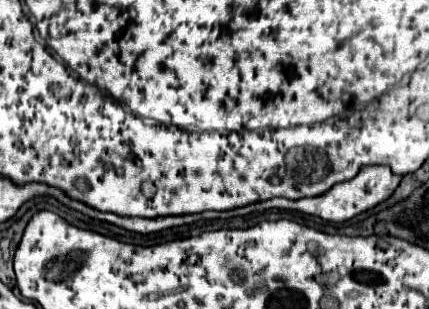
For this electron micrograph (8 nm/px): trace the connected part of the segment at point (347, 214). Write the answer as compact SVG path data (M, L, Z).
M374 166L374 168L362 168L362 172L358 176L354 176L350 182L336 184L322 196L300 198L300 200L286 200L286 198L276 197L262 202L266 202L266 211L275 208L304 212L304 214L310 214L310 216L318 216L318 218L322 218L326 222L340 224L340 222L346 222L346 220L350 220L350 218L354 218L354 216L378 206L380 202L388 200L392 196L392 192L398 188L400 180L402 180L400 176L392 176L390 168Z

